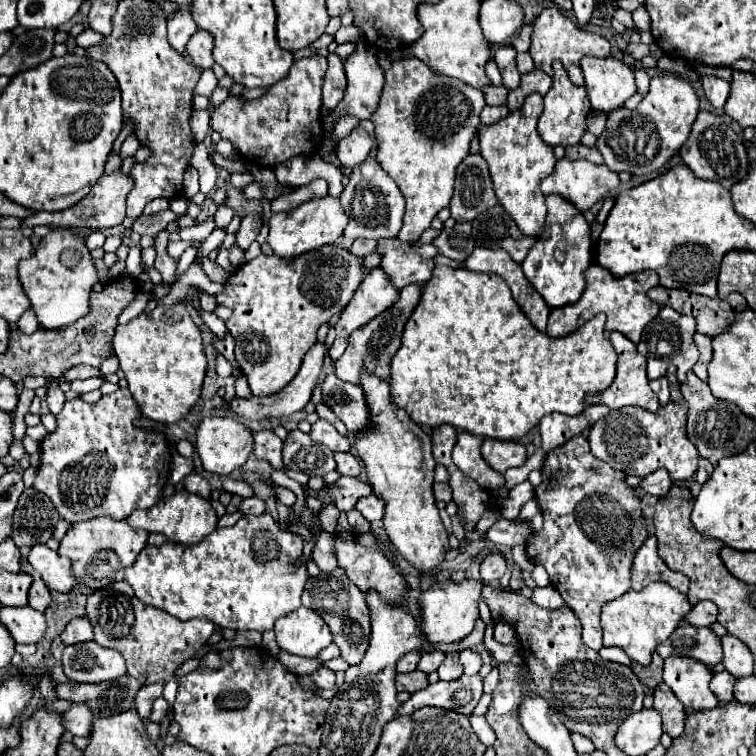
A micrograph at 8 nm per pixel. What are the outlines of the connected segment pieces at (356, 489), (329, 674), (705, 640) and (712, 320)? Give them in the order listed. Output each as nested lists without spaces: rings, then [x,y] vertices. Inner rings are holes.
[[[339,477],[333,485],[319,491],[317,495],[323,503],[333,501],[339,507],[339,511],[351,511],[355,507],[357,499],[371,495],[371,493],[373,493],[373,489],[367,481],[357,479],[357,477]]]
[[[321,667],[321,669],[313,671],[309,677],[315,681],[315,685],[319,689],[331,689],[331,687],[335,687],[335,673],[331,669]]]
[[[687,623],[677,627],[677,631],[673,631],[671,637],[657,647],[657,653],[663,659],[669,655],[693,657],[709,667],[715,667],[723,661],[721,637],[717,637],[709,627],[697,629]]]
[[[661,285],[647,291],[647,295],[661,305],[669,305],[677,313],[697,319],[697,331],[709,337],[723,333],[735,319],[735,315],[747,309],[747,301],[741,293],[731,293],[727,299],[711,299],[685,289],[665,289]]]

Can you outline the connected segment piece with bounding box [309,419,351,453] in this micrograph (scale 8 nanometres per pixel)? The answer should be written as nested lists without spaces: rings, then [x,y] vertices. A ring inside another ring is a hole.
[[[319,419],[317,423],[311,425],[311,439],[315,439],[317,443],[323,443],[327,445],[331,451],[351,451],[351,443],[349,443],[349,437],[343,437],[337,433],[337,429],[329,423],[329,421],[323,421]]]

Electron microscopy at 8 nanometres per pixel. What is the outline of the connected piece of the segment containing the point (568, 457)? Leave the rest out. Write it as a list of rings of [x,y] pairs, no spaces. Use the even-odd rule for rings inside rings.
[[[585,435],[571,437],[563,447],[549,451],[541,467],[541,483],[535,487],[535,499],[543,513],[541,531],[527,539],[525,551],[529,559],[543,565],[549,573],[551,585],[561,593],[565,605],[577,615],[583,625],[583,643],[595,651],[603,647],[601,643],[601,623],[599,613],[607,601],[625,595],[631,589],[631,563],[637,549],[647,539],[647,525],[641,511],[641,501],[633,487],[625,483],[625,473],[611,469],[607,463],[597,459],[589,451],[589,441]]]

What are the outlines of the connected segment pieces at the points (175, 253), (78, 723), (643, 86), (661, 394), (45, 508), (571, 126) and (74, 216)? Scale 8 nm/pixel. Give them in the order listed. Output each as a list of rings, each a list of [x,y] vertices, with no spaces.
[[[176,241],[176,242],[169,242],[168,244],[168,252],[176,261],[181,257],[186,249],[189,247],[193,247],[198,249],[201,246],[202,242],[189,242],[189,241]]]
[[[73,703],[63,713],[63,725],[67,731],[71,731],[77,737],[89,737],[93,729],[93,713],[85,705]]]
[[[635,69],[635,81],[637,81],[637,93],[645,95],[649,91],[649,73],[645,69]]]
[[[667,377],[653,379],[653,381],[651,381],[651,389],[657,393],[659,403],[661,403],[661,405],[667,405],[667,401],[669,401],[669,383],[667,383]]]
[[[29,487],[23,491],[15,509],[11,539],[17,547],[47,543],[55,531],[57,521],[59,513],[53,507],[51,499],[45,493]]]
[[[555,61],[553,63],[553,71],[555,71],[553,87],[545,95],[545,109],[543,109],[541,117],[539,117],[537,131],[539,131],[541,139],[547,145],[551,145],[551,147],[557,147],[557,145],[563,145],[563,147],[579,145],[583,133],[587,131],[587,115],[591,113],[591,103],[589,103],[589,97],[587,97],[587,89],[585,87],[577,87],[577,85],[571,83],[563,63]]]
[[[121,169],[113,171],[113,173],[105,173],[99,177],[99,181],[95,183],[95,187],[91,187],[89,195],[85,195],[85,199],[81,199],[77,205],[63,209],[63,211],[37,211],[35,215],[27,217],[23,220],[21,228],[35,227],[38,225],[53,225],[53,227],[73,227],[73,229],[111,229],[123,223],[125,219],[125,197],[127,193],[133,189],[133,177],[123,173]]]

